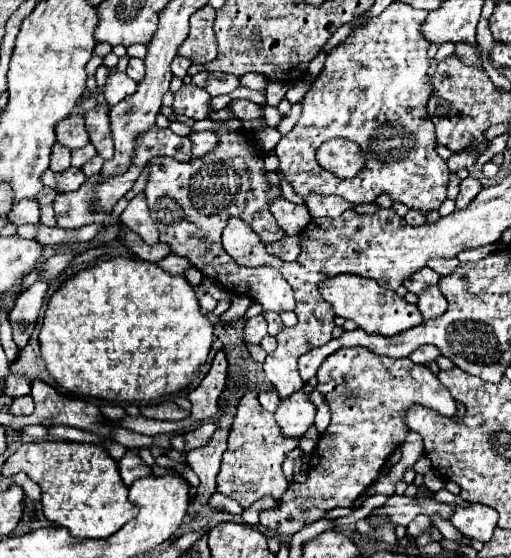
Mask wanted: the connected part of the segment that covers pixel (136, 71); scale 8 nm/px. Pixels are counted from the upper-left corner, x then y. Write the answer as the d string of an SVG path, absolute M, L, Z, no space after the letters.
M131 58L129 66L127 66L127 74L129 74L135 82L141 82L141 80L143 80L143 74L145 74L145 64L143 64L143 60Z

